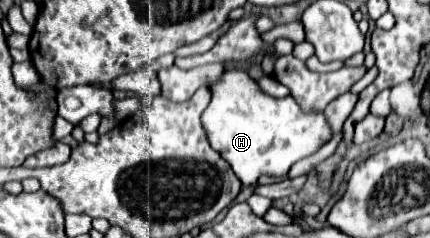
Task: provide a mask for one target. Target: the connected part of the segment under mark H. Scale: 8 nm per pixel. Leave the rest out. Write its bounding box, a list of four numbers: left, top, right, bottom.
[202,69,332,185]

